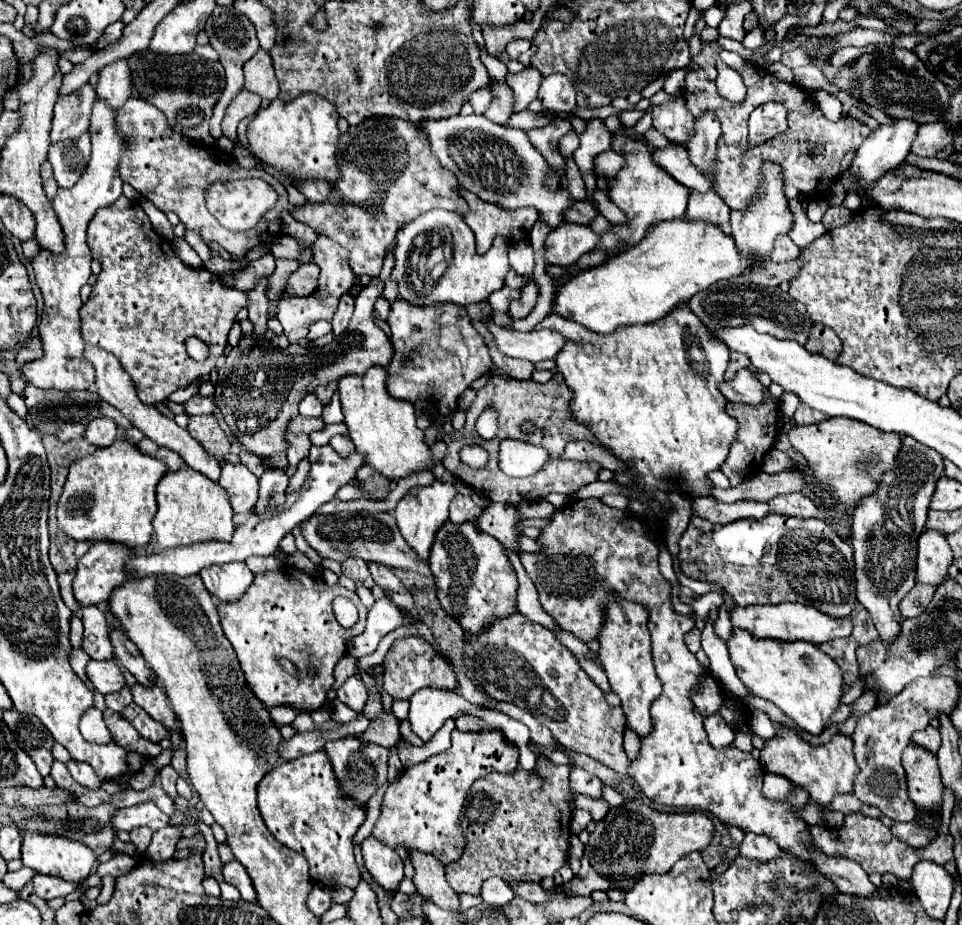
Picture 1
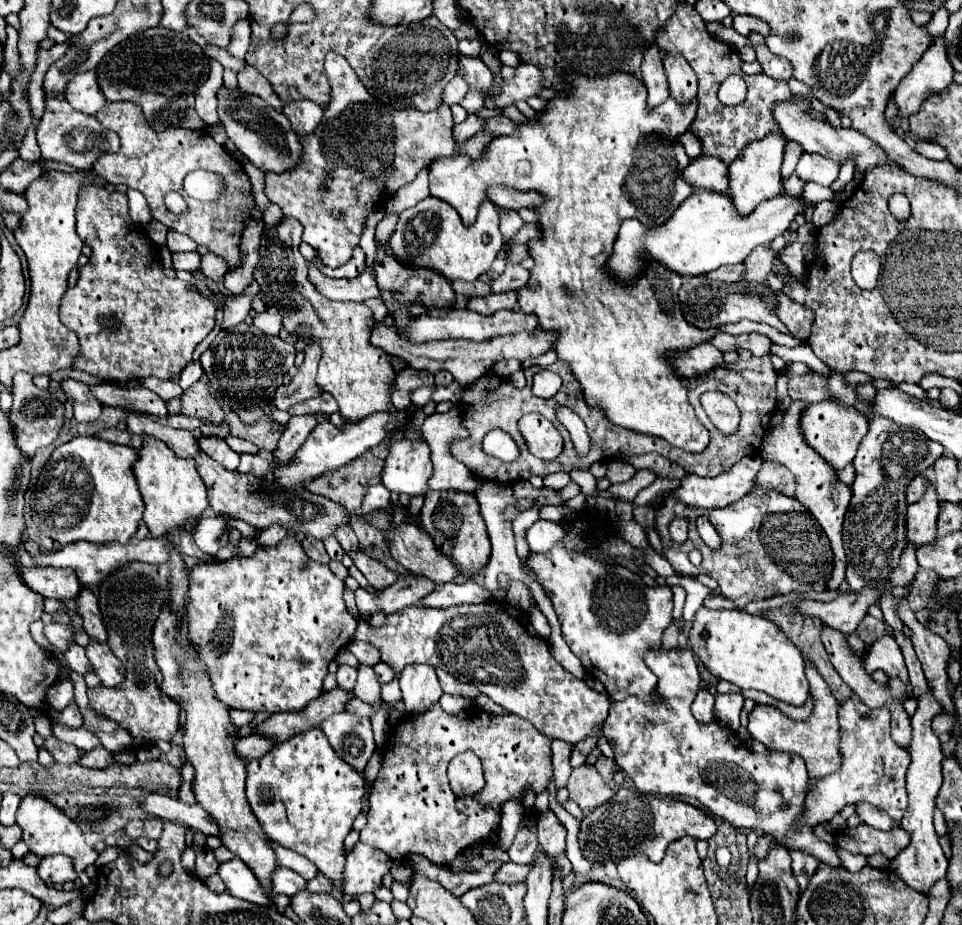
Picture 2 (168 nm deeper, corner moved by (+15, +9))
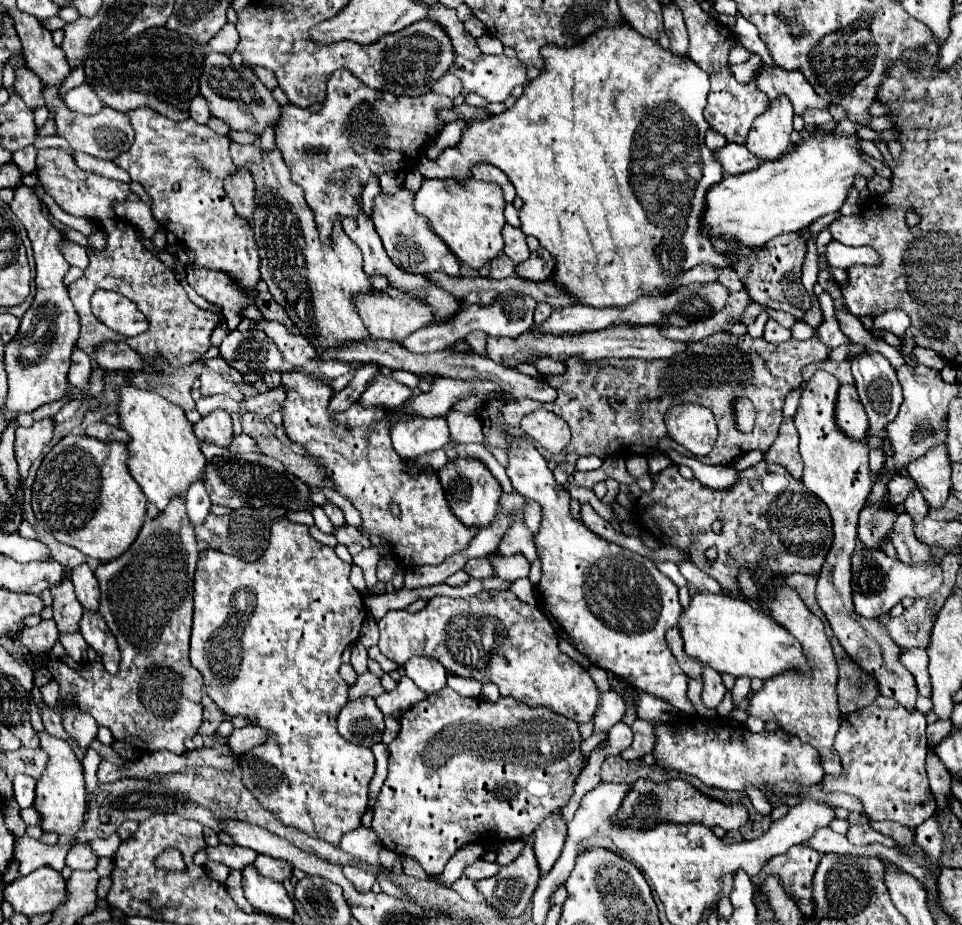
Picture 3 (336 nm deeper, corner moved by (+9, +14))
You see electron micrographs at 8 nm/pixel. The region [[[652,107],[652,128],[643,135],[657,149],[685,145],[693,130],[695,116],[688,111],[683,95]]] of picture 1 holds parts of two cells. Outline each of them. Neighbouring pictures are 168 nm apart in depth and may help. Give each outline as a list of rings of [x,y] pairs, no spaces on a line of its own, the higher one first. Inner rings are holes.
[[[683,95],[652,107],[652,127],[669,140],[685,145],[693,130],[695,116],[688,111]]]
[[[654,127],[649,129],[645,135],[643,135],[644,138],[647,139],[647,142],[650,143],[650,145],[654,146],[654,148],[657,149],[664,149],[665,147],[669,146],[676,146],[678,143],[675,141],[669,140],[669,138],[666,138],[664,134],[661,132],[658,132]]]

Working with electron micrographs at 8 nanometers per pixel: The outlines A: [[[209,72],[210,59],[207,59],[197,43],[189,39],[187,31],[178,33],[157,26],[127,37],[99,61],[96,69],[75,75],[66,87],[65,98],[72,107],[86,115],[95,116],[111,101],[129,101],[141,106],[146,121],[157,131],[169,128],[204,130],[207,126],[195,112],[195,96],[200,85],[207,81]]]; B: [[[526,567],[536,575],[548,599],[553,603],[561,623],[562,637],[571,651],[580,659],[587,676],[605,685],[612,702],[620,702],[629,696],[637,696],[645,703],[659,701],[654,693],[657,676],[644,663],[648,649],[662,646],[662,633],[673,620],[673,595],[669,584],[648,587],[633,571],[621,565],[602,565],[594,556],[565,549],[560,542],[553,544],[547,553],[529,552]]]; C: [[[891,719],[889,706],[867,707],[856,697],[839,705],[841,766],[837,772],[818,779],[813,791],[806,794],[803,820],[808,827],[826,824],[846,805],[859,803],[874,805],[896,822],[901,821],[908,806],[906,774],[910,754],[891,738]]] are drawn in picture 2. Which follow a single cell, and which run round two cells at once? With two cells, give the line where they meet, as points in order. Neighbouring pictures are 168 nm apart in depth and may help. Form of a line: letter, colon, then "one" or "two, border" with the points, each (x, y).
A: two, border (96, 69), (97, 83), (101, 94), (108, 101)
B: one
C: one

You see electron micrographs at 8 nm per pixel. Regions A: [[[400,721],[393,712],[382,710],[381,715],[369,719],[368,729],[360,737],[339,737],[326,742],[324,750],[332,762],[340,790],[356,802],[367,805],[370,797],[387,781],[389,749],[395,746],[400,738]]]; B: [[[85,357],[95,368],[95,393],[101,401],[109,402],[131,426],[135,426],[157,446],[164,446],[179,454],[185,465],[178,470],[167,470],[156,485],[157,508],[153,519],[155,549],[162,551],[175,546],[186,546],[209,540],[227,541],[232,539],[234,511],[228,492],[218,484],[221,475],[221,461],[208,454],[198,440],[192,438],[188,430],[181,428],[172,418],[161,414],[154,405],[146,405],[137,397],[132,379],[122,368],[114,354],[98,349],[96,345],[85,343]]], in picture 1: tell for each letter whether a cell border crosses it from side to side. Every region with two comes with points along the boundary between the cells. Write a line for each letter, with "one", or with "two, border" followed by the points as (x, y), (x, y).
A: two, border (358, 737), (365, 741), (383, 745), (388, 749)
B: two, border (185, 465), (201, 473), (216, 481)

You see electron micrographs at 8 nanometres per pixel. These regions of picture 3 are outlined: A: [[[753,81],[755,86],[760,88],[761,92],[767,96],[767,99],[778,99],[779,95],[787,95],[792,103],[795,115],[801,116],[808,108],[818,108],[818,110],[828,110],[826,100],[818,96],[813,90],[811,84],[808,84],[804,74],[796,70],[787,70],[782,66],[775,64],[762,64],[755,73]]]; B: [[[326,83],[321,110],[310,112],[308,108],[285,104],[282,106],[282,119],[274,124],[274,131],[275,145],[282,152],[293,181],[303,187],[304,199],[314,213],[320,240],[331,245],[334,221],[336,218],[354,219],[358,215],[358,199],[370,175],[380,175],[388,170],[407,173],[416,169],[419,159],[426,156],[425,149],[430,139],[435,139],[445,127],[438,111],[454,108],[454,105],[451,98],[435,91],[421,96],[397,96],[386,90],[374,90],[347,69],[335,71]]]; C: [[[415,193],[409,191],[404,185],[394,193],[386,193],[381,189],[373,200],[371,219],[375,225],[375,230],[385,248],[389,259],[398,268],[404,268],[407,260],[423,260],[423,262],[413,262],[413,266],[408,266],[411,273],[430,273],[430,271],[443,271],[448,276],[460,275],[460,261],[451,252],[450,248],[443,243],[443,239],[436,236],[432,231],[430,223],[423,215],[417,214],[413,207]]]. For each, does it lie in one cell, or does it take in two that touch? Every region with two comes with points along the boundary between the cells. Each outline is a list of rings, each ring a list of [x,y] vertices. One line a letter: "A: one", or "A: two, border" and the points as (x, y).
A: one
B: one
C: one

